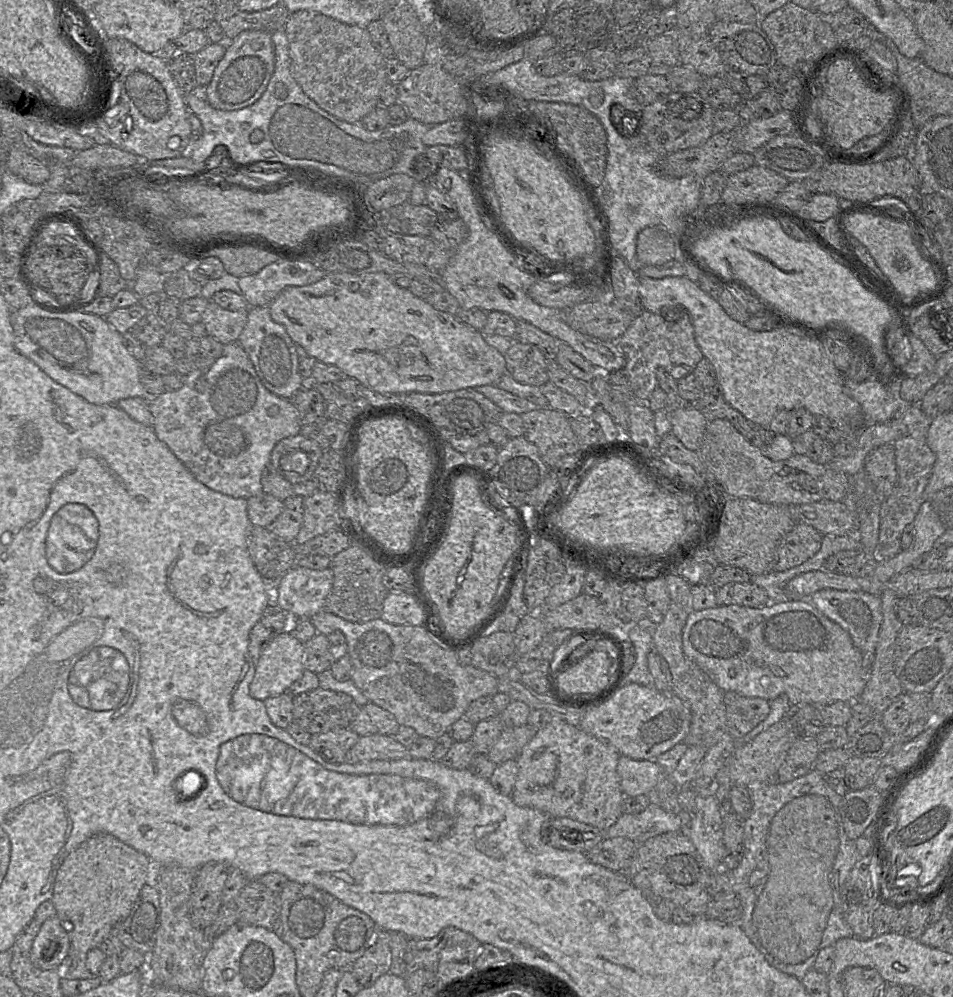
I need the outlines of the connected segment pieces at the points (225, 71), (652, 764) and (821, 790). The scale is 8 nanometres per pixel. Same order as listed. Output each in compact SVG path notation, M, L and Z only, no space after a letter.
M247 30L227 42L226 52L216 66L205 99L216 109L232 111L250 106L264 93L274 72L275 54L271 33Z
M620 755L617 763L621 791L625 797L653 793L663 769L655 760L634 760Z
M811 770L807 774L790 782L780 783L773 780L761 783L760 785L749 785L747 788L753 806L751 814L744 820L743 857L737 868L732 871L726 871L730 875L732 888L739 897L743 908L740 927L772 967L785 974L794 976L801 981L806 973L813 969L814 962L820 950L834 945L842 938L854 936L851 927L843 917L841 889L851 870L860 859L859 853L856 848L855 840L847 836L839 816L839 806L842 801L842 796L828 785L824 774L816 770Z

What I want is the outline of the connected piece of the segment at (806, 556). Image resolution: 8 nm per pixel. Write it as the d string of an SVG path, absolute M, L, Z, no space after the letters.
M796 523L781 543L774 571L785 571L811 559L821 548L823 535L810 525Z

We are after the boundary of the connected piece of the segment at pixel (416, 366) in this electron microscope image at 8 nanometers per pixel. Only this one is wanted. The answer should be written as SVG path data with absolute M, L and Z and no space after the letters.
M327 272L319 281L305 286L288 286L284 288L268 306L271 318L284 326L288 335L296 345L304 348L307 355L319 362L334 365L341 369L347 377L356 379L361 385L382 393L444 393L465 388L477 388L485 385L496 385L505 375L506 363L504 355L489 346L484 340L482 331L478 331L460 322L455 315L435 309L426 300L415 296L410 291L398 286L393 276L384 272L354 275L346 272Z

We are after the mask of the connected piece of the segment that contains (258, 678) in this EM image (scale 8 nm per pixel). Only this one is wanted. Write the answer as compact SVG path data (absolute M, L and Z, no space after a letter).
M290 631L275 634L255 664L249 694L258 700L287 693L304 672L304 644Z

